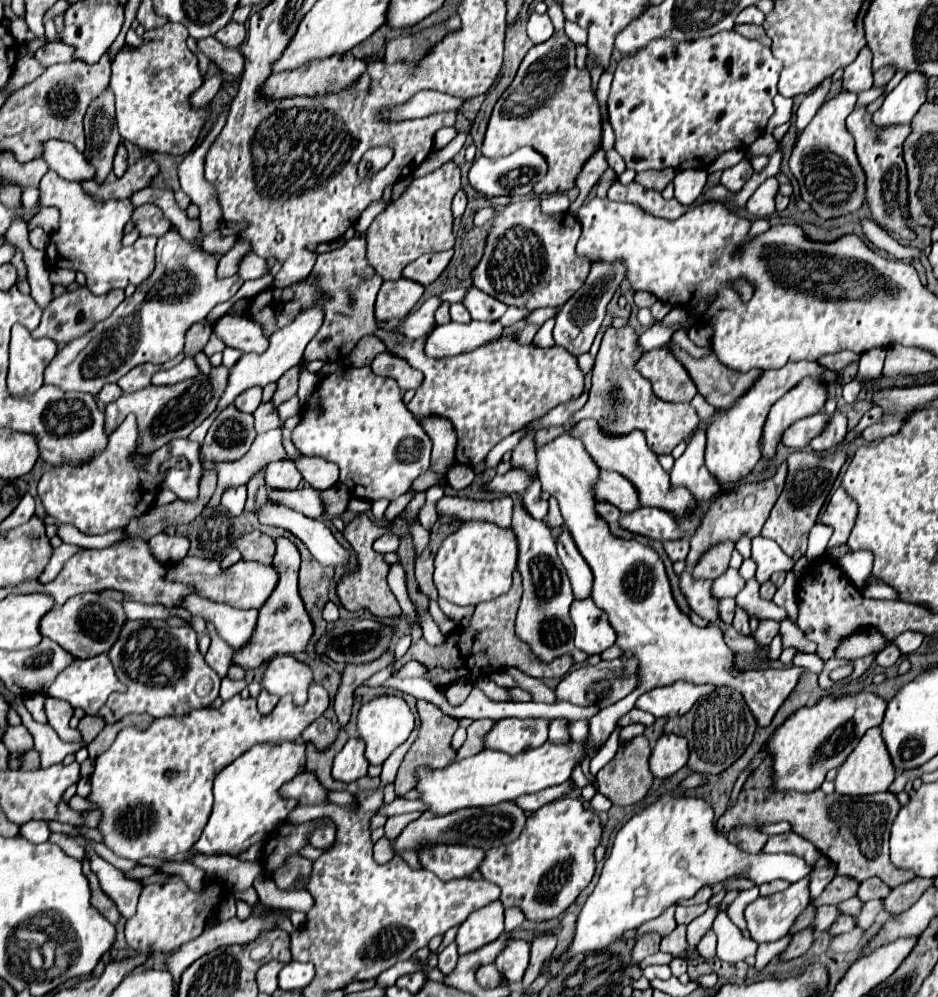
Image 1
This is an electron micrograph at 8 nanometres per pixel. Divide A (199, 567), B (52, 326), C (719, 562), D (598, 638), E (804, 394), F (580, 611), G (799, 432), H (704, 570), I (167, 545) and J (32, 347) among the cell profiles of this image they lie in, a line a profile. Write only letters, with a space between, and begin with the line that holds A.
A
B
C H
D F
E
G
I
J

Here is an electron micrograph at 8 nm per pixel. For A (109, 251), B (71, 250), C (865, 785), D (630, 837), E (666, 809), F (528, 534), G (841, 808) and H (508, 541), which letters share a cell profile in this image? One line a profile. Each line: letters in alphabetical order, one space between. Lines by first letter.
A B
C
D E
F
G
H

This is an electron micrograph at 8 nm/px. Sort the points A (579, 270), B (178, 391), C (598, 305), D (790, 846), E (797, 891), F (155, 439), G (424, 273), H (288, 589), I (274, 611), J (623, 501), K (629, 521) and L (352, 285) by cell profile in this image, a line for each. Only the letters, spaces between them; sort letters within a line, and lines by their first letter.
A
B F
C
D
E
G
H I
J
K
L

